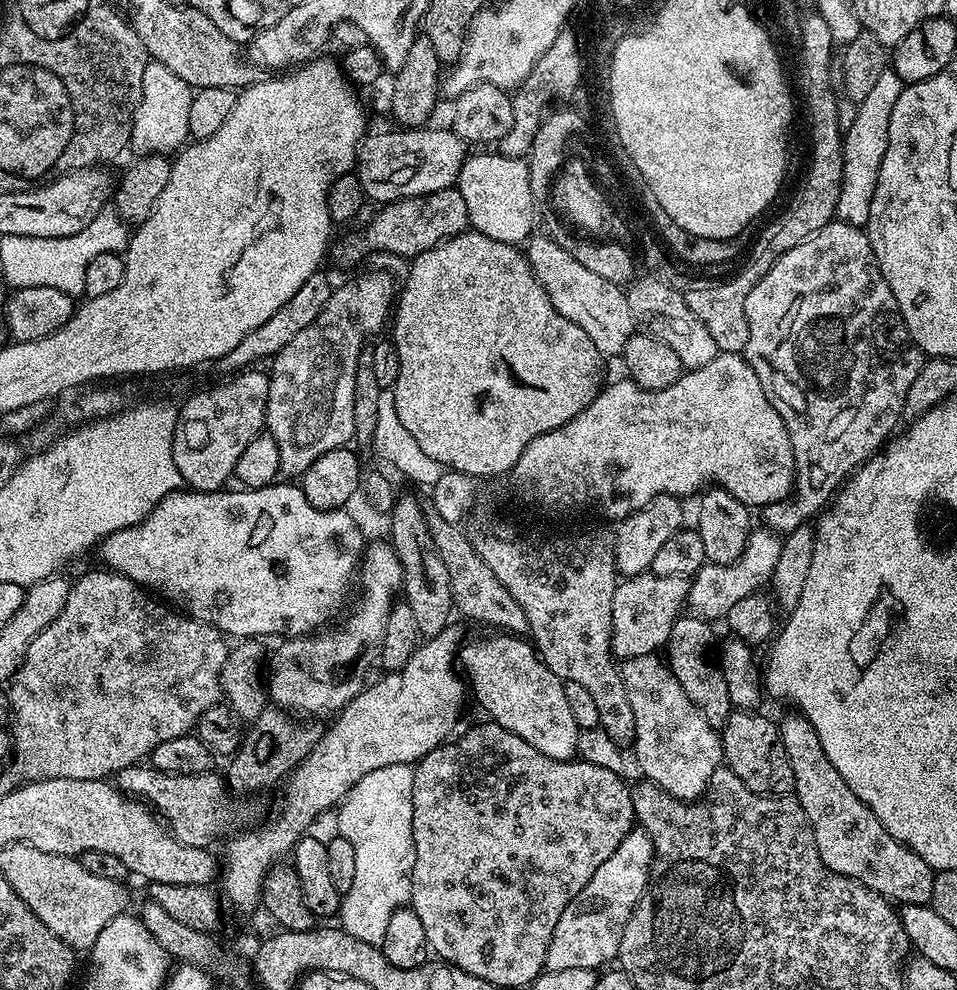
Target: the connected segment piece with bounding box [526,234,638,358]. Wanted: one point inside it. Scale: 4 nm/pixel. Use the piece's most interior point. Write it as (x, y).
(601, 307)

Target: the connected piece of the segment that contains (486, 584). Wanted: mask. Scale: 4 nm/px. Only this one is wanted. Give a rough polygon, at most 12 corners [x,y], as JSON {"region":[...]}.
{"region":[[435,510],[430,538],[457,613],[508,634],[526,614],[475,543]]}

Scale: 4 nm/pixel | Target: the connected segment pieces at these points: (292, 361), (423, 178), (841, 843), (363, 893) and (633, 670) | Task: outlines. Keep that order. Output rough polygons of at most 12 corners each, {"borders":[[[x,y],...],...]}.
{"borders":[[[388,272],[333,287],[271,361],[264,422],[299,478],[353,443],[356,355]],[[447,127],[365,135],[369,201],[455,185],[466,142]],[[799,714],[779,725],[825,866],[897,905],[936,872],[897,842]],[[335,813],[354,846],[339,927],[383,942],[412,898],[412,813]],[[659,655],[623,661],[634,764],[676,800],[722,767],[721,733]]]}

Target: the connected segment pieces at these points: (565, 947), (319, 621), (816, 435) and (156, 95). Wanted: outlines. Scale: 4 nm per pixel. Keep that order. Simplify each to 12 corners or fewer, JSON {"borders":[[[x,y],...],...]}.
{"borders":[[[642,830],[562,910],[547,971],[600,970],[648,888]],[[292,482],[177,490],[103,567],[228,638],[315,633],[366,539]],[[863,227],[746,294],[743,350],[802,458],[798,530],[897,431],[926,357]],[[150,62],[132,119],[131,151],[185,147],[194,89]]]}

